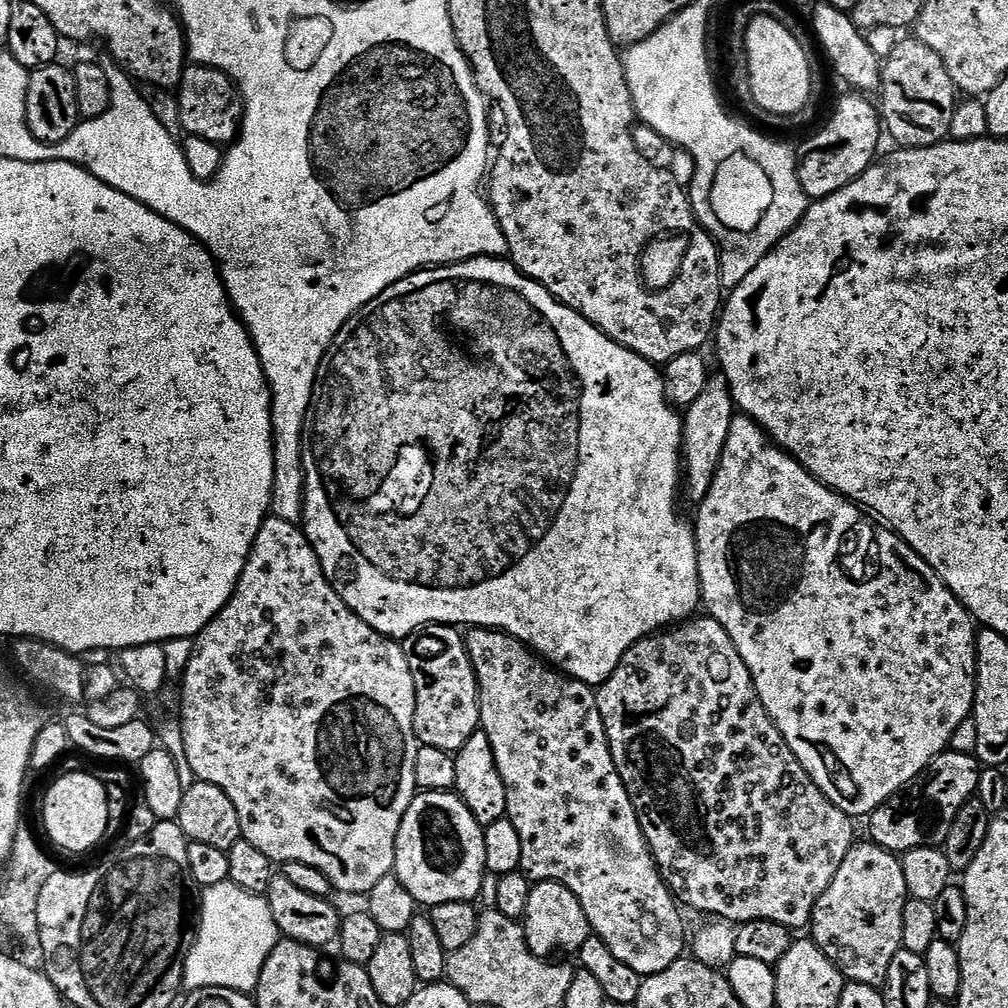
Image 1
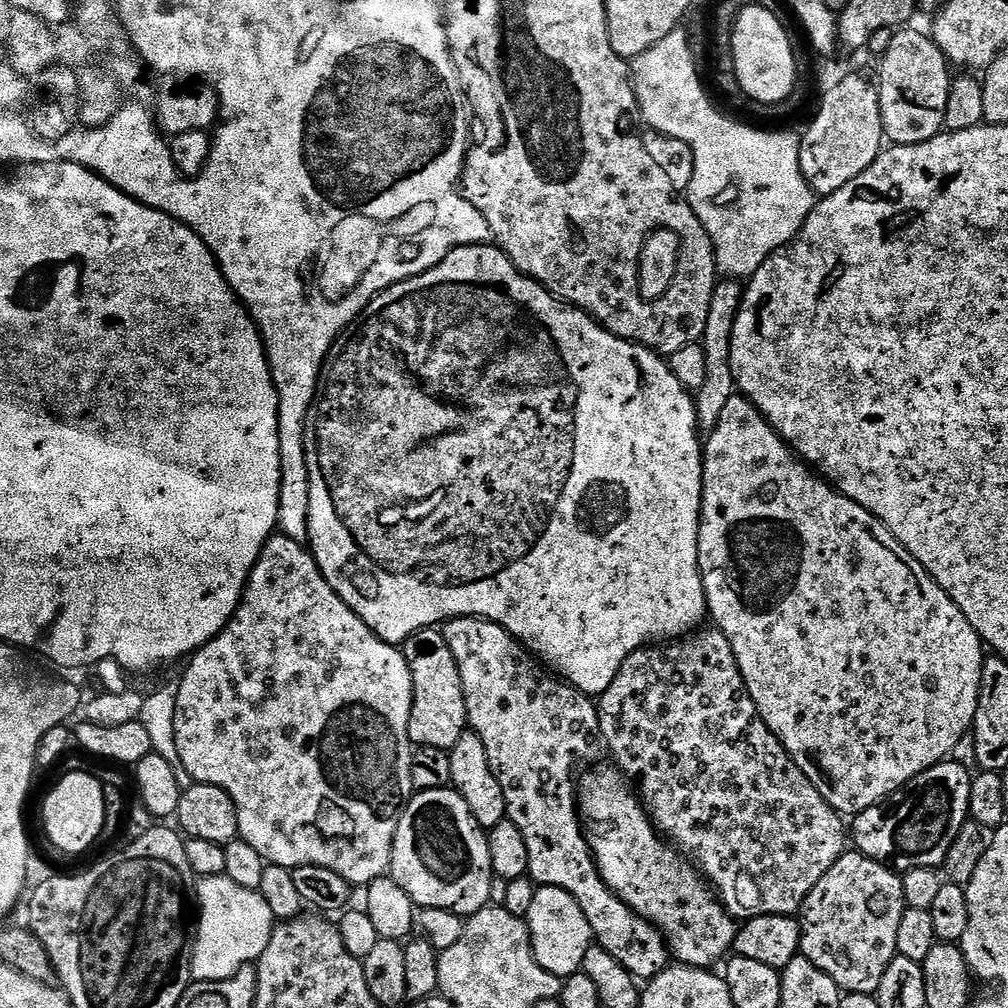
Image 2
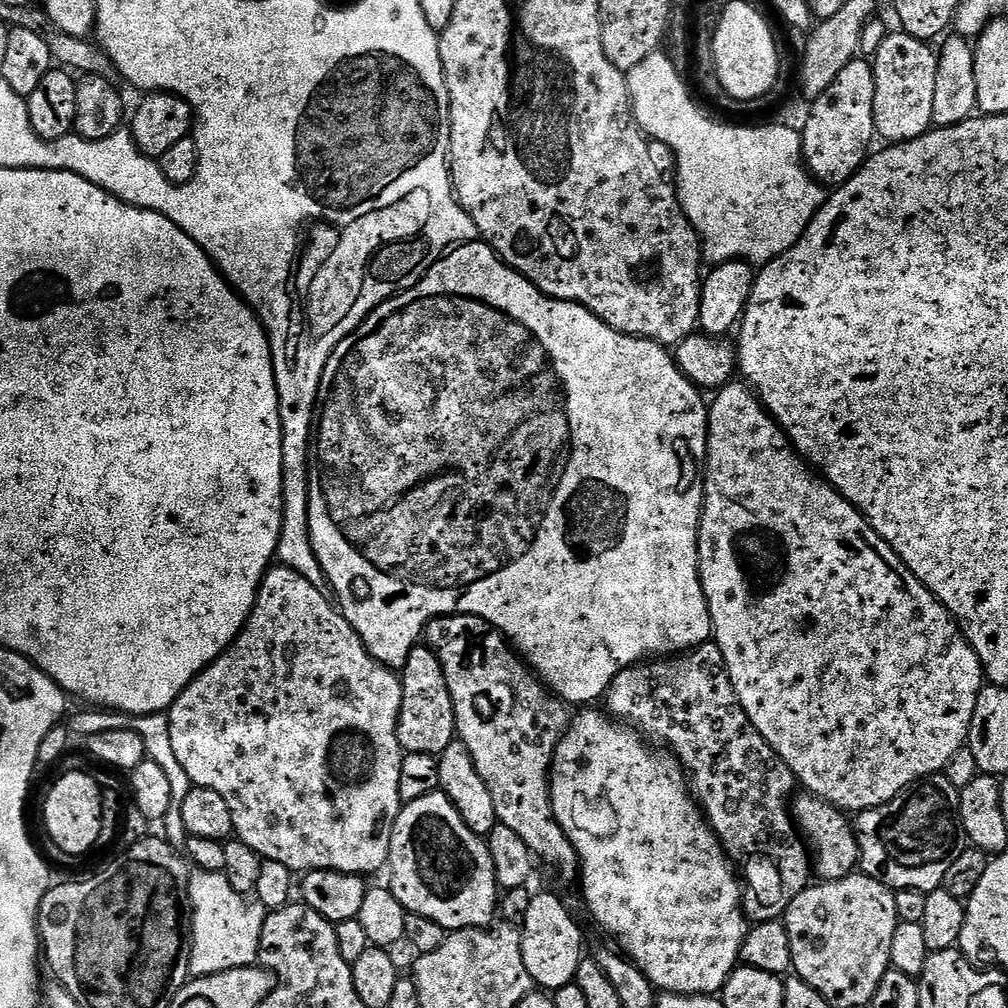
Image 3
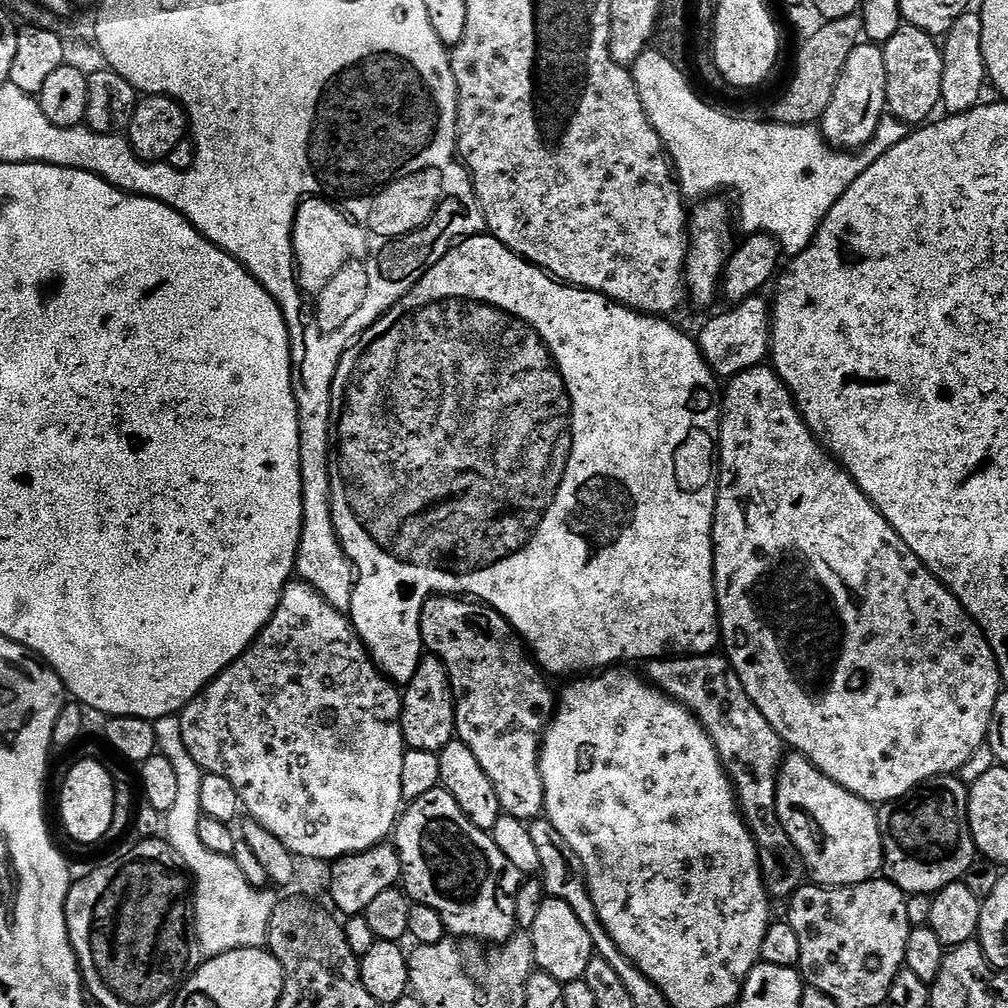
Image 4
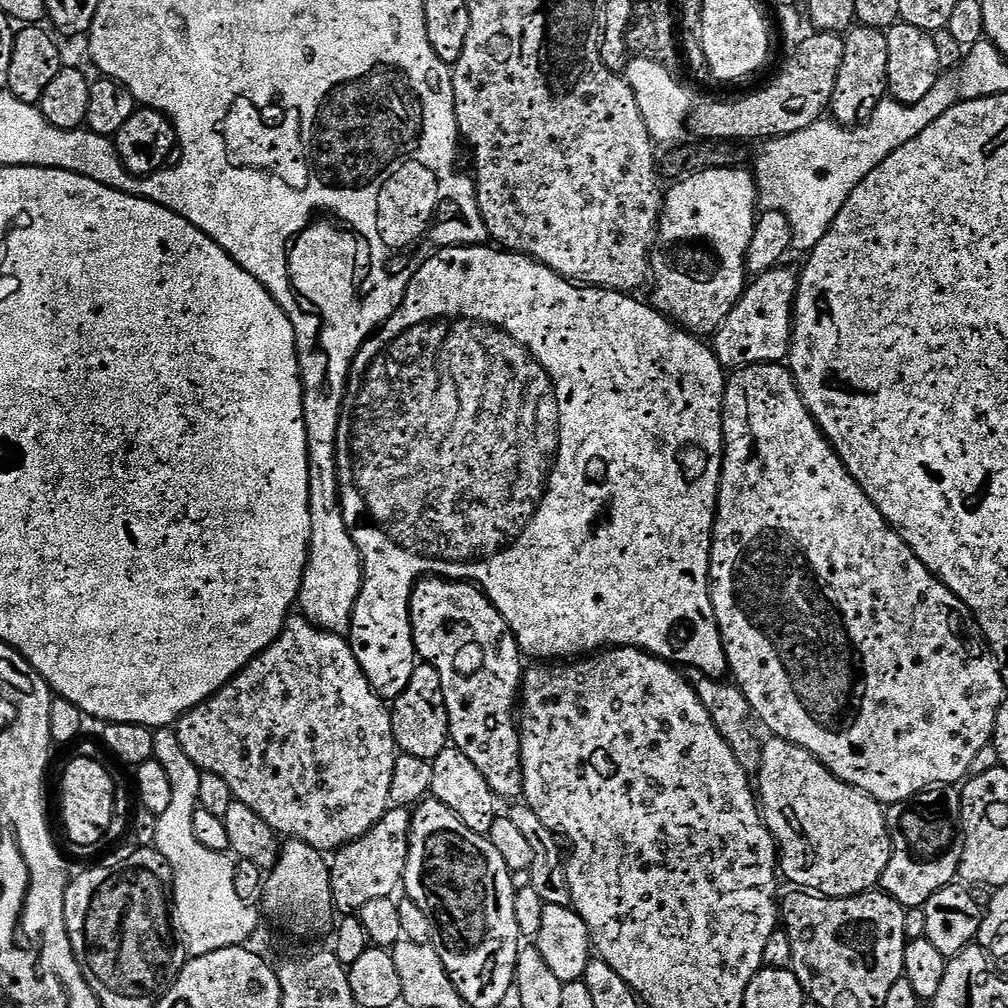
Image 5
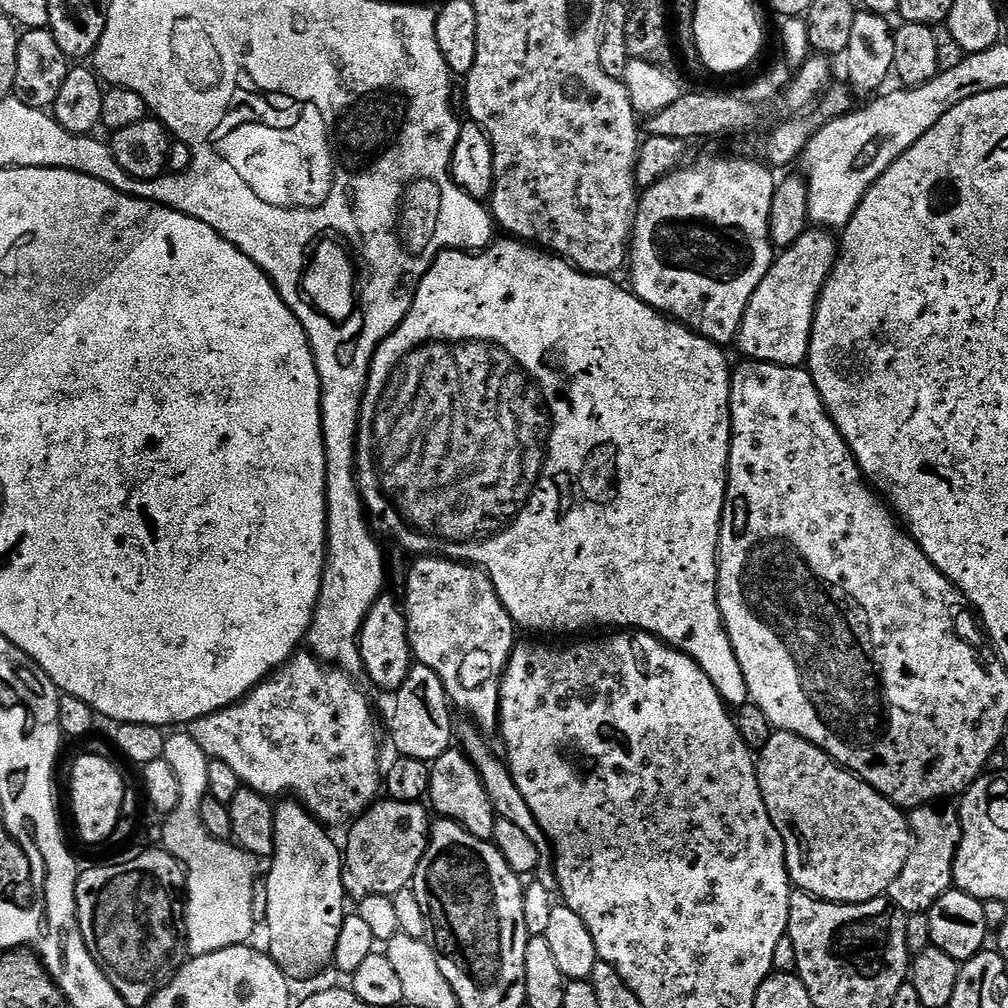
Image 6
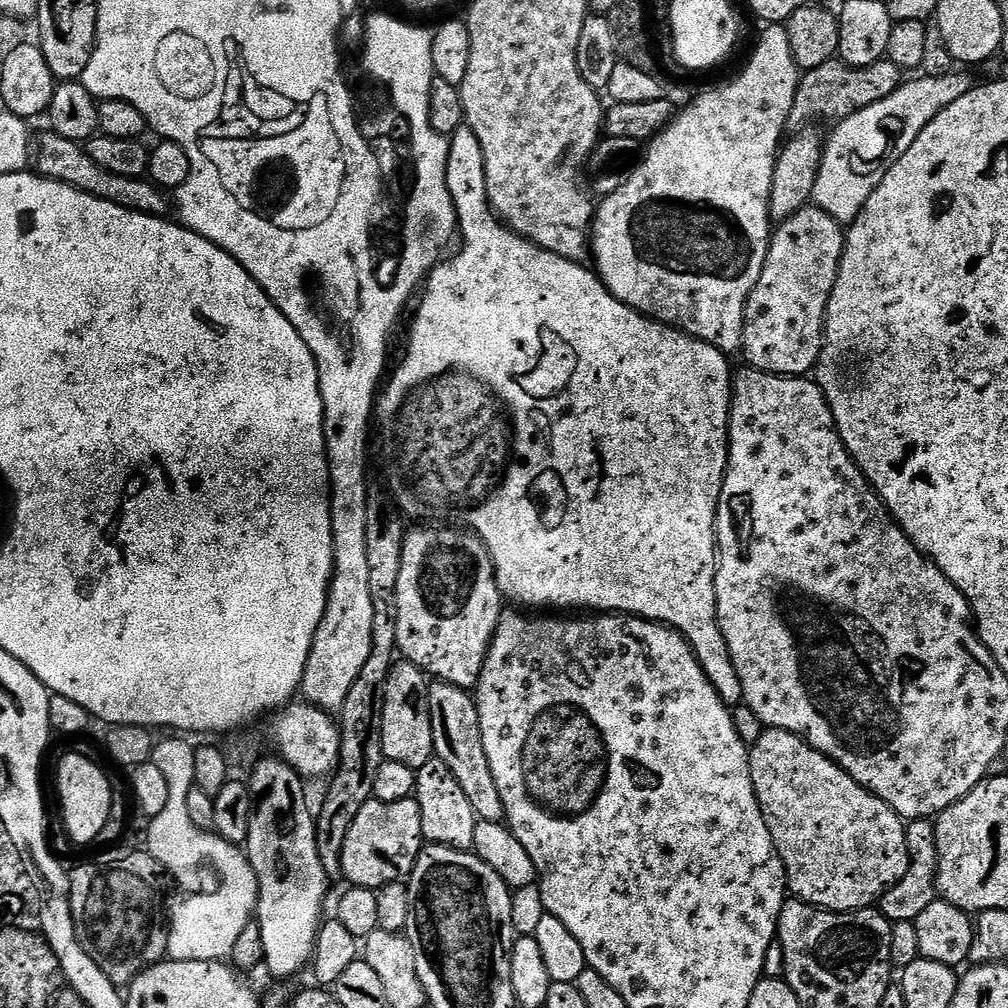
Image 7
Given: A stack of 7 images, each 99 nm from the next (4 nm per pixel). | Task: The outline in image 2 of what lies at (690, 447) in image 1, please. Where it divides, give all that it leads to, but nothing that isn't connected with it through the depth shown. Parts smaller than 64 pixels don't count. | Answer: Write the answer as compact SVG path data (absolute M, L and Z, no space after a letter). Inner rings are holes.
M724 278L717 283L714 298L710 298L710 314L706 314L706 330L702 347L706 358L706 374L700 388L695 389L696 421L700 424L701 433L711 432L722 418L722 410L732 396L737 395L736 379L730 366L730 342L734 334L734 322L738 318L740 303L744 297L745 285L736 278Z

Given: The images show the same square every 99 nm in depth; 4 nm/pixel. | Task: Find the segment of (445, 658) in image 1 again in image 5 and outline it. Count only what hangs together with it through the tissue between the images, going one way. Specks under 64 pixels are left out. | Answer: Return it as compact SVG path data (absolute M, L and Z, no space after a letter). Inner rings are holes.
M423 662L417 663L414 678L410 678L410 686L406 686L406 690L402 690L402 694L391 705L390 711L396 747L403 755L433 761L438 754L442 754L444 748L449 747L448 721L450 717L448 715L448 704L444 700L442 678L438 678L438 670L434 665Z

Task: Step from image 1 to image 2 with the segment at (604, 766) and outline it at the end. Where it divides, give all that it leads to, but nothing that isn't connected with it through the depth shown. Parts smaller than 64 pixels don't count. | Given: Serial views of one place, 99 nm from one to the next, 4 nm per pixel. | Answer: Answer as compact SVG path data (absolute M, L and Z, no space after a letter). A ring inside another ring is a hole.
M460 616L449 620L442 628L450 654L458 666L462 678L462 690L466 698L468 728L482 738L486 746L486 758L490 758L490 770L502 786L506 798L507 819L518 826L522 838L526 838L527 875L537 885L545 888L566 890L582 906L582 914L590 922L593 941L606 954L622 962L624 972L636 977L637 981L647 982L657 976L661 970L669 967L670 953L663 934L656 926L633 912L626 902L622 902L606 886L588 849L588 839L584 836L581 817L578 815L578 800L574 795L574 776L572 771L579 760L591 754L588 743L600 730L600 714L593 697L573 688L571 684L546 674L545 669L534 659L531 652L515 640L504 628L490 620L478 616Z

